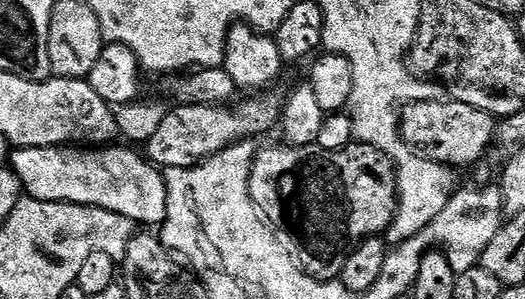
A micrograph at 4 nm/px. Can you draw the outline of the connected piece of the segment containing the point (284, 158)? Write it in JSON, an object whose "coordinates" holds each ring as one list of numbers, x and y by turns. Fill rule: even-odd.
{"coordinates":[[356,141,338,151,312,147,269,147,258,150,253,160,249,188,253,204,266,223,278,232,286,231,297,242,295,258,313,279,337,281,351,248,364,241,381,237,393,224,397,212,397,168,379,149]]}

